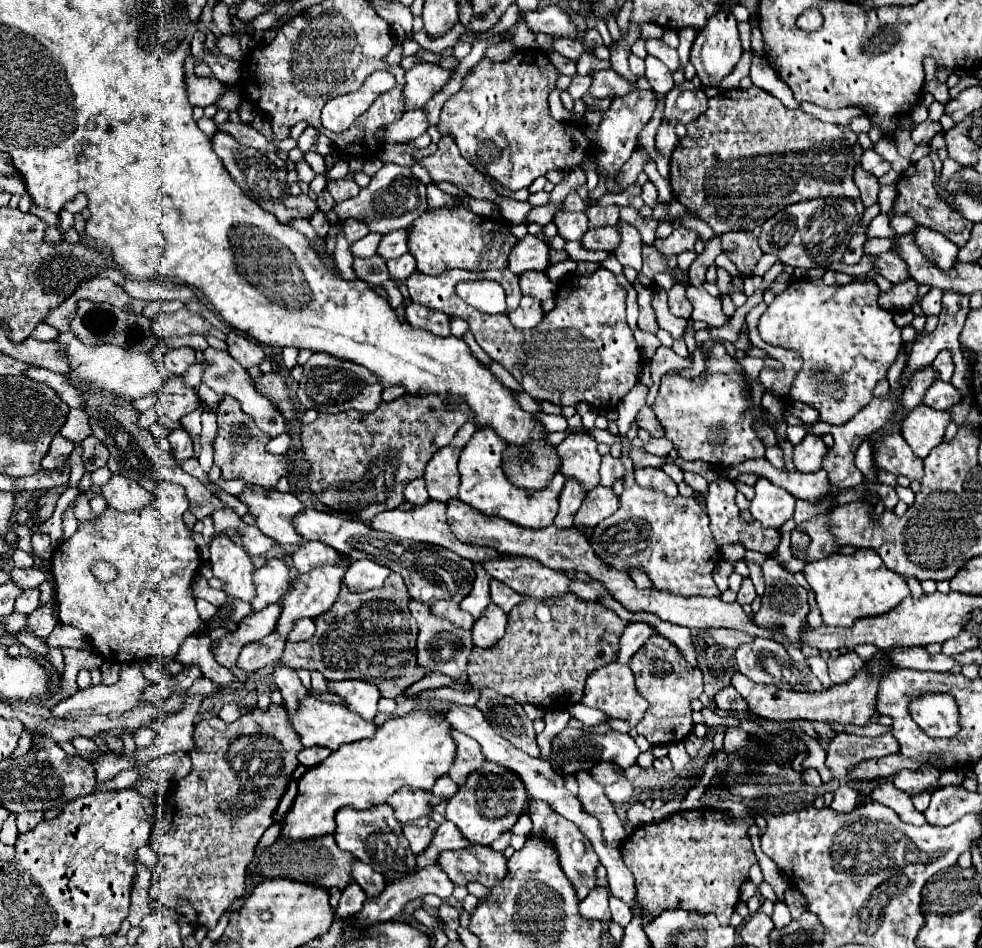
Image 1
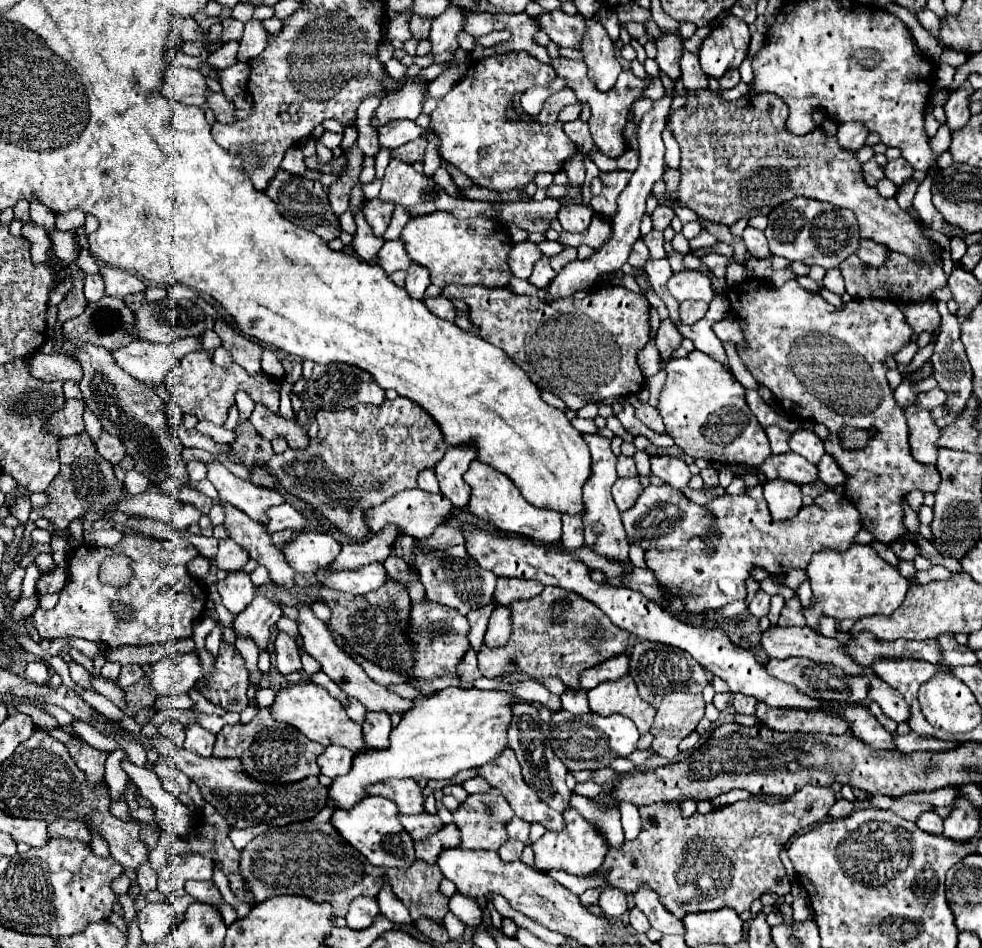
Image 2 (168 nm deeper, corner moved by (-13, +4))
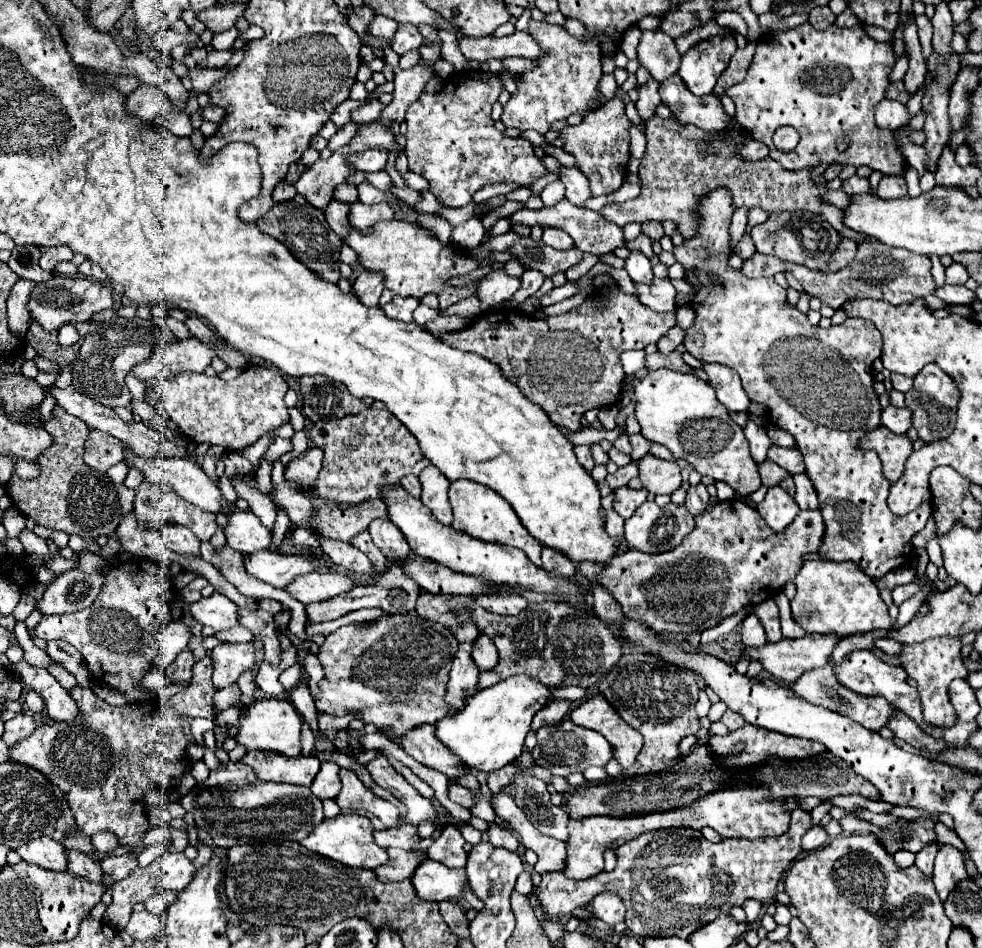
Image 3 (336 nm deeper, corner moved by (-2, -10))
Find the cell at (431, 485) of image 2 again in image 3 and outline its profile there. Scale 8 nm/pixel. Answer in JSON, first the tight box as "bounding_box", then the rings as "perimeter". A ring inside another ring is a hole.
{"bounding_box":[401,474,421,498],"perimeter":[[[413,474],[403,476],[401,486],[403,486],[403,488],[405,488],[413,498],[419,498],[419,496],[421,496],[421,482],[419,482],[417,476],[413,476]]]}

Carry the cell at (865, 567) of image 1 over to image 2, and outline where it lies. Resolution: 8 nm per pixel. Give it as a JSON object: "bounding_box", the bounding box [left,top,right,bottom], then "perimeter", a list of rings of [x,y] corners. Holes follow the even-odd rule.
{"bounding_box":[804,544,910,620],"perimeter":[[[854,544],[842,554],[836,550],[822,550],[810,558],[806,574],[812,586],[812,608],[804,610],[804,614],[814,614],[818,618],[830,616],[834,620],[844,620],[874,614],[890,616],[904,602],[910,588],[910,582],[902,578],[894,566],[884,562],[868,544]]]}

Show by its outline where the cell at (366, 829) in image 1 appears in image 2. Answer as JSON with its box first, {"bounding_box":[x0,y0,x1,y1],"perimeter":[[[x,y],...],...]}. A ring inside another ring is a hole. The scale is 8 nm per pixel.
{"bounding_box":[330,796,414,868],"perimeter":[[[366,796],[362,802],[358,802],[352,810],[334,810],[330,822],[334,828],[342,834],[344,840],[348,840],[356,850],[360,850],[370,864],[384,866],[384,868],[398,868],[398,866],[410,866],[414,856],[414,842],[400,826],[400,814],[394,802],[378,796]]]}

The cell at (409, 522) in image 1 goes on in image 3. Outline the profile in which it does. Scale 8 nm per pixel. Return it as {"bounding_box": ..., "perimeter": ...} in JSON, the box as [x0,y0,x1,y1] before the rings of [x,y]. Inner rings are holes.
{"bounding_box":[315,500,389,542],"perimeter":[[[315,500],[315,506],[319,508],[315,514],[315,528],[319,532],[325,532],[325,536],[341,542],[351,542],[357,534],[365,532],[369,524],[377,518],[389,520],[387,504],[383,500],[371,500],[367,504],[351,508],[339,508],[335,504]]]}

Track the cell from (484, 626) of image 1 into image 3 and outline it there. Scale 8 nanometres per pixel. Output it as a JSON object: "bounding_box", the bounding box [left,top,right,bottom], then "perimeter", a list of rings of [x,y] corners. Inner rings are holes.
{"bounding_box":[473,634,497,670],"perimeter":[[[479,634],[479,638],[473,644],[473,660],[479,668],[483,670],[491,670],[497,664],[497,648],[495,644],[491,644],[491,640],[483,634]]]}

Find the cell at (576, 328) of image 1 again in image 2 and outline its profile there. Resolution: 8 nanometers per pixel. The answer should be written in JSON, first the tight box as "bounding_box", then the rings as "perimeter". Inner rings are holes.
{"bounding_box":[444,286,650,410],"perimeter":[[[446,286],[444,296],[462,298],[470,308],[470,322],[478,326],[480,338],[506,350],[506,354],[530,376],[530,380],[554,396],[562,398],[570,410],[580,410],[588,402],[600,402],[604,398],[620,398],[642,390],[644,376],[638,366],[636,354],[650,338],[650,304],[644,294],[630,292],[622,286],[606,286],[590,292],[584,300],[564,298],[546,304],[534,296],[518,296],[508,288],[486,286]],[[562,318],[564,326],[548,326],[552,320]],[[538,320],[540,332],[530,330],[530,322]]]}

